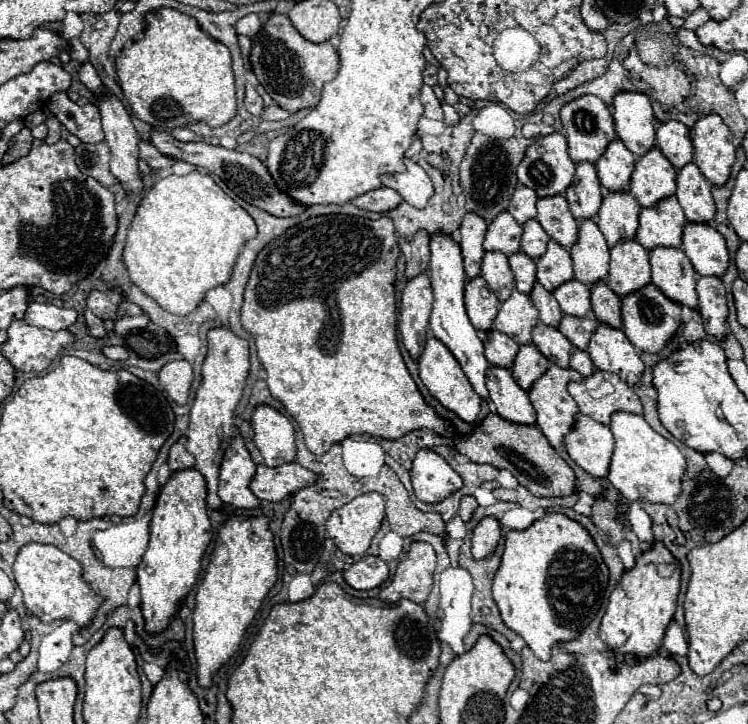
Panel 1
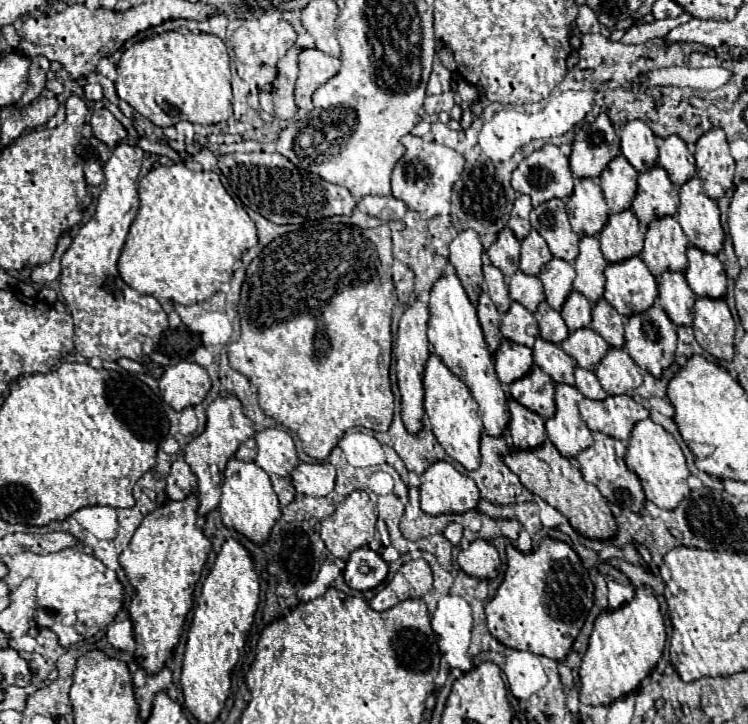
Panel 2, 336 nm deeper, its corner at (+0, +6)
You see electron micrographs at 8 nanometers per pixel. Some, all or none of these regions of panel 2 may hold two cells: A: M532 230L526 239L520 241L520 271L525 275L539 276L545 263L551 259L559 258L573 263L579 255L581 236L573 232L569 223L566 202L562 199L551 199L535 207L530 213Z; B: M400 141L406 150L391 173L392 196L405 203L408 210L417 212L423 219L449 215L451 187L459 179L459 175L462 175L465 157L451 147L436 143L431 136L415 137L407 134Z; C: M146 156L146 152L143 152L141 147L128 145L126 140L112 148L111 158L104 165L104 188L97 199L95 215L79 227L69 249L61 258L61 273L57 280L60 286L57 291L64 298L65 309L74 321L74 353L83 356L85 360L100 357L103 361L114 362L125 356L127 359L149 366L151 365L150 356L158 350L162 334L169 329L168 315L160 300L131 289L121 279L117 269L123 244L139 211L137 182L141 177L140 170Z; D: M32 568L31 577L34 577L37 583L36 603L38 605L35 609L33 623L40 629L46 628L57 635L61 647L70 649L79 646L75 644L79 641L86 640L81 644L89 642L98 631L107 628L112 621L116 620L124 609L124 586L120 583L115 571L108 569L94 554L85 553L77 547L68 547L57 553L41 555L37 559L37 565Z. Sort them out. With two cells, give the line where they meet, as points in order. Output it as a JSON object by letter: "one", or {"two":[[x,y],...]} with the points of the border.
{"A":{"two":[[532,229],[543,239],[553,258]]},"B":"one","C":"one","D":"one"}

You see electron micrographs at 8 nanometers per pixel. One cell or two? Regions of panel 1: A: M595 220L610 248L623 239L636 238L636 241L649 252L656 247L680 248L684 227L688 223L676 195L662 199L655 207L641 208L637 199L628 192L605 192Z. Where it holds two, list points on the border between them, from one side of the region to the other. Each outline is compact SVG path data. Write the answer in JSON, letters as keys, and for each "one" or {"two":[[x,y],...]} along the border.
{"A":{"two":[[642,208],[638,214],[636,237]]}}

